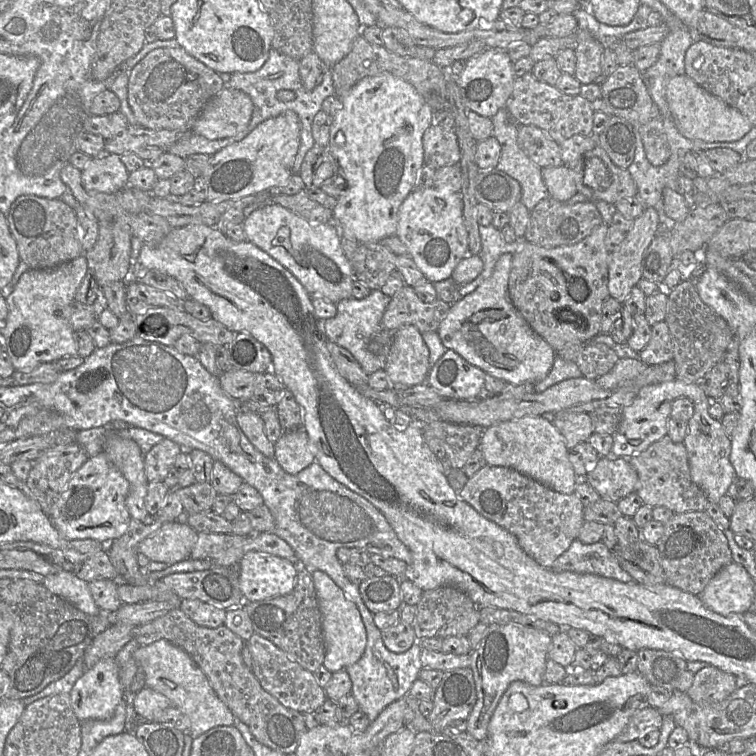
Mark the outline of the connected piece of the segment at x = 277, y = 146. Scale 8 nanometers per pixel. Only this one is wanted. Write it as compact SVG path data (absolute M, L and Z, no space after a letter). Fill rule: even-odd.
M287 110L276 117L261 122L241 141L232 143L210 156L207 166L201 176L204 179L206 201L215 202L229 199L240 199L252 194L268 193L268 190L272 187L278 185L285 185L289 178L293 175L292 168L295 161L295 157L297 155L299 144L300 144L300 121L295 112Z

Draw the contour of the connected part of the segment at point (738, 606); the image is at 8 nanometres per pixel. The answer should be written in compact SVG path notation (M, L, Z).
M731 562L697 596L707 608L718 614L742 615L749 611L753 603L754 583L742 565Z

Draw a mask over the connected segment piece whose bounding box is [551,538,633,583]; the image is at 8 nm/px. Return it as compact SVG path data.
M576 538L554 562L551 570L593 574L624 583L633 581L631 575L621 567L613 551L608 549L602 540L593 544L584 544Z

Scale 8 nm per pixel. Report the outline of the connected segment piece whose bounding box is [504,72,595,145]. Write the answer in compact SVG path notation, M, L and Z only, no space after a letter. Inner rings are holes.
M532 72L514 79L513 90L504 108L516 124L535 126L559 145L574 135L592 134L595 111L591 107L591 102L580 94L562 93L555 86L537 80Z

